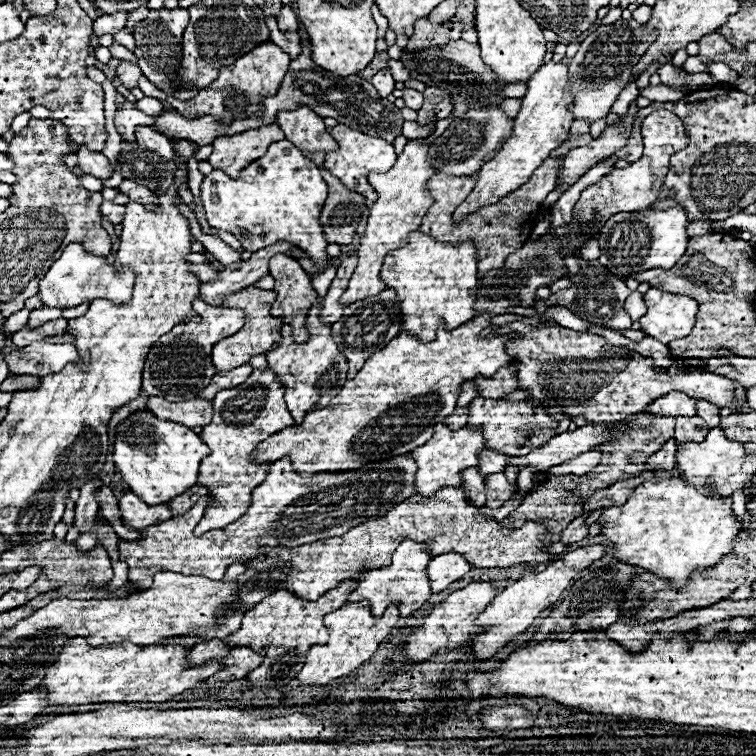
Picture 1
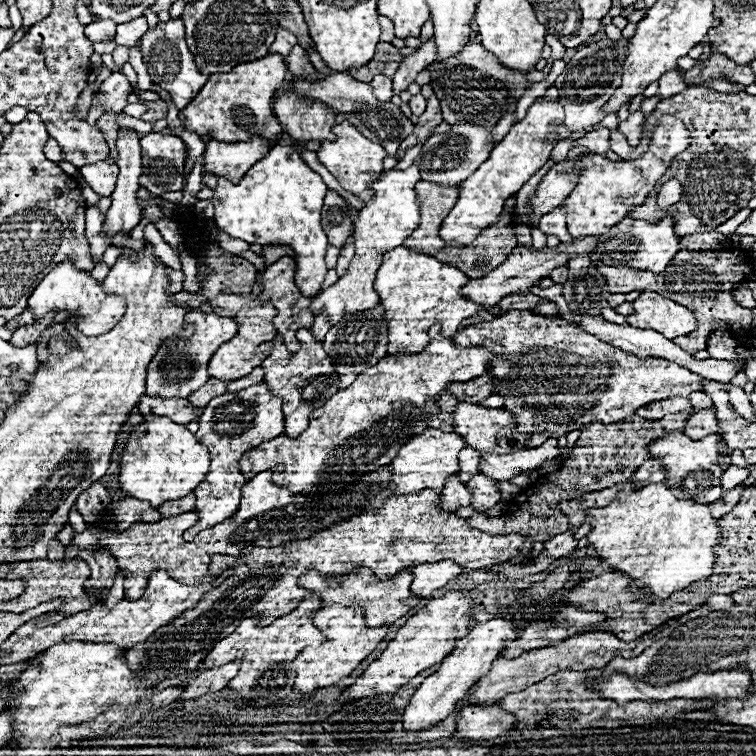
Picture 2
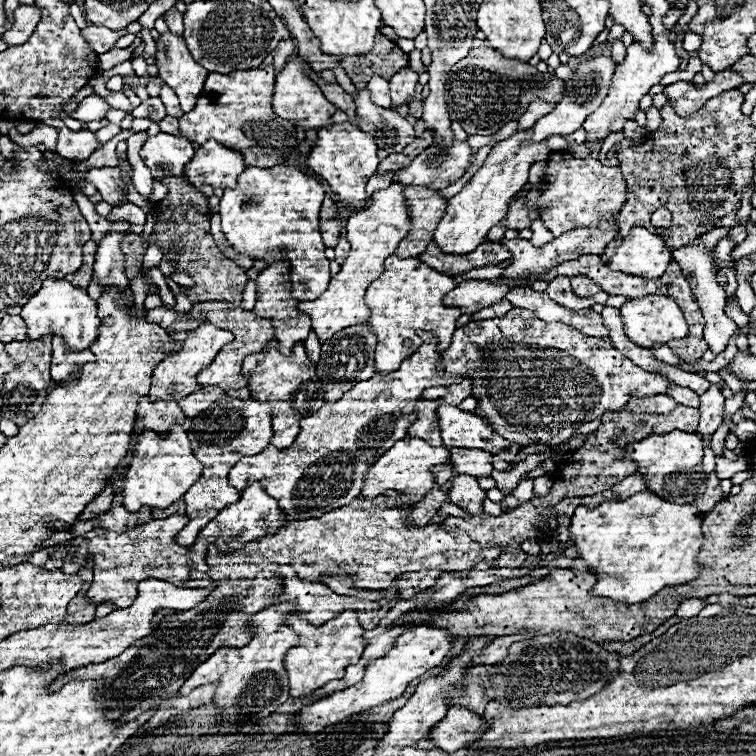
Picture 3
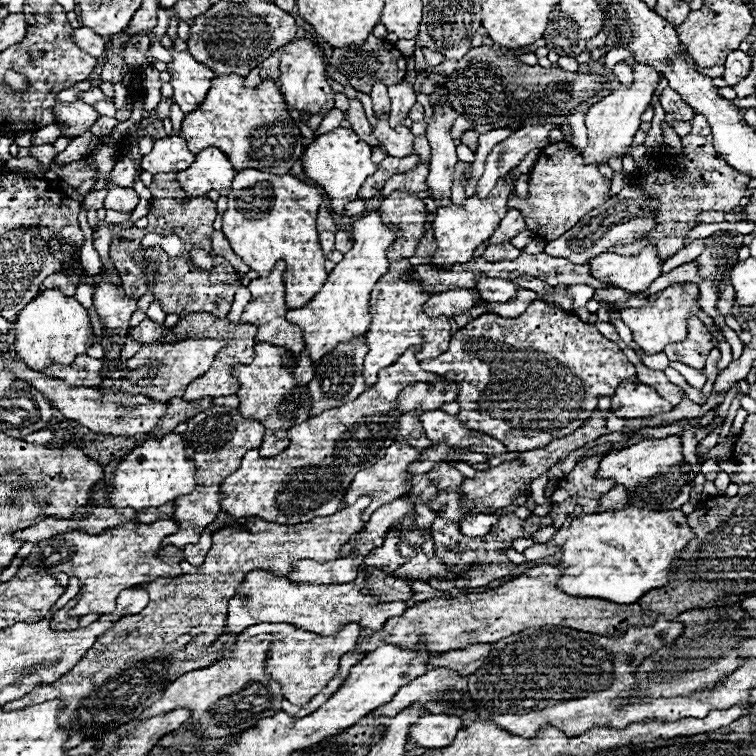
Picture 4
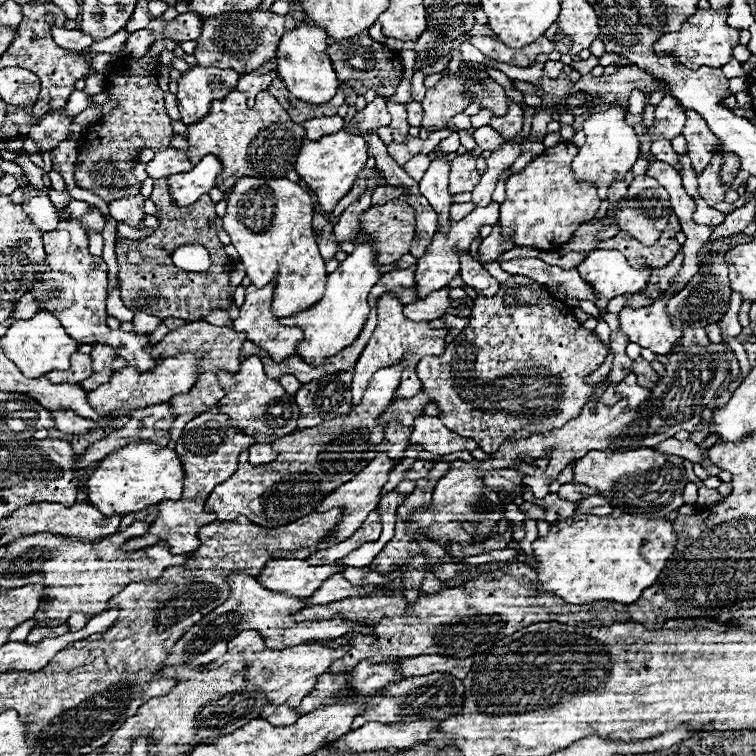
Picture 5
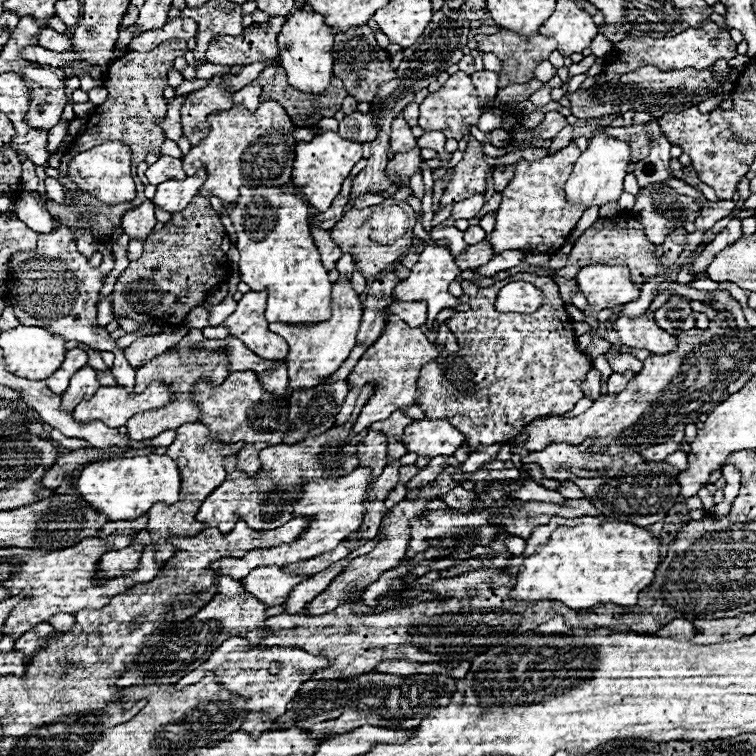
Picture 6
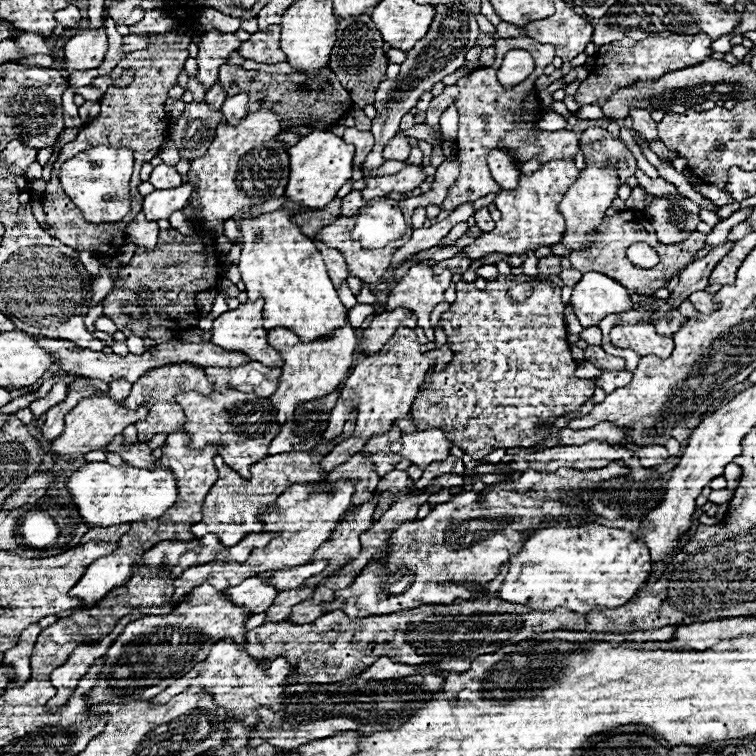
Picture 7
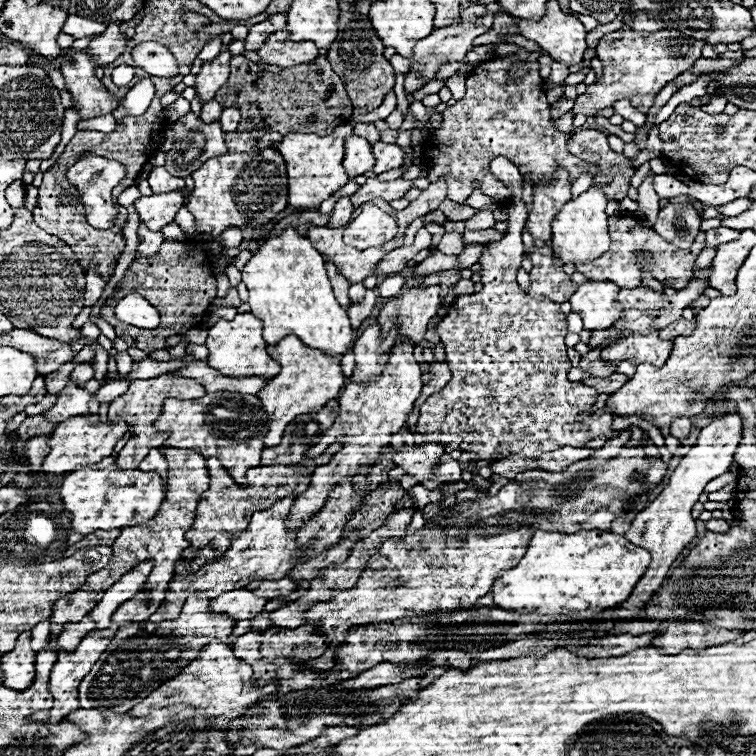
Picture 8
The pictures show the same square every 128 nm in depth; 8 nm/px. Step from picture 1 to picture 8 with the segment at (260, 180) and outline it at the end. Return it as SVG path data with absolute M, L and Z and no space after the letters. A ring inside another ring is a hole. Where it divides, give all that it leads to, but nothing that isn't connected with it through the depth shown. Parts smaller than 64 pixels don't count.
M266 228L262 230L264 234L256 240L252 258L242 270L242 282L250 290L250 312L264 322L266 344L276 344L276 340L296 334L306 346L332 356L346 354L352 346L352 328L346 310L332 294L322 254L294 228L286 228L278 236L272 236Z

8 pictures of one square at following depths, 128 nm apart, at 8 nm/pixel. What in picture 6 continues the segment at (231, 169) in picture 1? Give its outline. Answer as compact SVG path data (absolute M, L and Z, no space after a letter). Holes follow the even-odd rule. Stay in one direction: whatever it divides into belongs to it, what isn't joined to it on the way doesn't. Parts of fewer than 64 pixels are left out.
M200 168L194 176L186 176L182 180L166 180L166 182L158 184L158 190L156 190L156 196L152 202L158 204L160 208L164 208L166 212L180 212L198 194L198 190L206 182L206 178L208 178L206 168Z

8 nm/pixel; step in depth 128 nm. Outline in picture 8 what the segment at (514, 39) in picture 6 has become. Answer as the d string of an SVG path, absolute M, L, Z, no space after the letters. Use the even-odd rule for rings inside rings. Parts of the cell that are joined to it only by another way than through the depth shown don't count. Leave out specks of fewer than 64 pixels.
M520 48L518 56L502 56L498 60L478 64L468 76L466 98L460 98L454 106L442 112L442 128L436 130L436 136L430 138L430 146L426 146L424 164L428 166L430 182L438 178L446 180L450 200L462 204L474 192L474 188L480 188L486 196L498 202L510 200L512 194L508 194L508 188L496 180L488 168L496 156L508 156L508 160L520 168L522 176L530 172L530 182L540 180L544 174L550 174L560 166L568 168L572 182L582 172L590 172L592 176L598 174L594 164L584 164L584 160L568 152L566 142L570 134L558 132L550 124L550 104L542 92L538 58L540 52L528 52ZM518 58L528 58L530 72L516 82L508 82L506 70Z

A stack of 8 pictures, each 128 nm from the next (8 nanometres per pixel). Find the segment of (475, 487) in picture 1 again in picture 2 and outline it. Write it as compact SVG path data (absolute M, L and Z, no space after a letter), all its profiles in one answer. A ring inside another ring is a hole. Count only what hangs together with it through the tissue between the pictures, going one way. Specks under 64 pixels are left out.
M448 476L448 484L444 484L444 492L440 492L440 506L452 508L456 512L458 508L472 504L472 492L466 486L466 482L460 480L460 476Z

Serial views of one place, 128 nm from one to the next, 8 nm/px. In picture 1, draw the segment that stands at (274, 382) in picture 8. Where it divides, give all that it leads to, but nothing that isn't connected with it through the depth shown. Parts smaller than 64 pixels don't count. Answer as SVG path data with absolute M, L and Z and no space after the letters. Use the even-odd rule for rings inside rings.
M430 136L408 140L404 150L398 154L396 164L388 172L368 174L368 182L372 184L372 188L378 192L380 198L370 208L366 232L364 238L360 238L360 246L358 246L358 266L350 278L348 290L344 292L344 304L352 304L356 300L362 300L364 296L376 296L386 288L386 284L380 280L380 268L384 256L390 250L404 248L404 244L408 244L410 234L422 224L424 214L434 204L434 198L428 190L428 180L432 174L436 174L436 168L428 158L430 146L432 146Z

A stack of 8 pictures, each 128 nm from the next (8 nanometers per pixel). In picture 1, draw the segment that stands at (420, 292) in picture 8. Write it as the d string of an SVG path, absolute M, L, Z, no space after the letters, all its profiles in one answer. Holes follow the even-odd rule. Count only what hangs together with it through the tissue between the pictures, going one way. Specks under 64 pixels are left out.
M548 62L542 64L534 76L528 80L528 92L522 98L522 108L518 116L514 118L514 130L512 136L502 144L500 152L478 170L478 180L470 196L456 208L454 218L460 220L468 212L476 212L476 208L482 208L482 204L492 204L494 200L500 200L500 196L506 196L508 192L514 192L524 182L530 180L532 172L544 162L544 158L550 156L552 150L556 150L564 140L572 124L572 92L568 88L568 62Z

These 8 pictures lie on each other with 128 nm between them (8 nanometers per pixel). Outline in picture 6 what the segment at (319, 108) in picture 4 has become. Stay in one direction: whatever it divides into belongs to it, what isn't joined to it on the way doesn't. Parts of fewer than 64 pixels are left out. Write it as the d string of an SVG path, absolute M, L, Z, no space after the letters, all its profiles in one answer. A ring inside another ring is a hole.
M296 10L284 24L278 36L280 66L288 74L288 84L294 90L308 94L322 94L332 80L332 30L324 24L324 18L312 10Z

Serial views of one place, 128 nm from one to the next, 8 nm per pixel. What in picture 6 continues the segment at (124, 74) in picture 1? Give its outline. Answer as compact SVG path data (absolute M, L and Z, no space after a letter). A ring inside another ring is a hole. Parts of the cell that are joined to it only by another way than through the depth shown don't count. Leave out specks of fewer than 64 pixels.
M24 116L14 118L16 134L12 138L14 150L24 150L28 154L28 160L32 160L36 166L42 166L48 160L48 130L38 130L26 124Z

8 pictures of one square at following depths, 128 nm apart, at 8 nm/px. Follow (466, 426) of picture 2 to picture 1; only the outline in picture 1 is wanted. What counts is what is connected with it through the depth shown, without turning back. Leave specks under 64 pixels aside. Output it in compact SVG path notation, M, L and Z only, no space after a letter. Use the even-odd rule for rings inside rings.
M476 398L470 404L468 424L472 428L480 428L488 440L488 448L496 452L504 452L508 456L526 456L528 452L544 446L552 436L556 436L558 420L542 410L542 404L526 402L526 400L492 400L492 398Z

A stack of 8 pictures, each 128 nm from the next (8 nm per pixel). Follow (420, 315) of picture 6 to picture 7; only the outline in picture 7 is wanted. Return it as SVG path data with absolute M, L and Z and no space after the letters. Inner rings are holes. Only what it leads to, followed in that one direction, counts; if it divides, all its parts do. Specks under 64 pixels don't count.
M396 308L392 312L382 312L380 316L370 320L370 324L364 330L362 340L358 344L358 350L364 352L364 354L378 352L382 348L382 344L386 344L388 338L394 336L394 330L398 326L416 328L416 316L406 308Z

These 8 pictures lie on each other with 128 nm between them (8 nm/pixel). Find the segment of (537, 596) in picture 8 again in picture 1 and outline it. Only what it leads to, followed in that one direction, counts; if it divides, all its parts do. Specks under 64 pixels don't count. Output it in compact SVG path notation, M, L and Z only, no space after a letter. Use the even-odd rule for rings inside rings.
M682 478L644 482L634 490L634 494L628 498L626 504L604 508L598 522L602 526L602 534L610 542L614 542L612 552L618 562L644 568L656 574L658 578L670 578L674 586L686 584L692 570L714 566L720 556L730 552L734 536L742 528L742 520L732 512L732 496L720 496L720 498L706 496L696 486L688 484Z

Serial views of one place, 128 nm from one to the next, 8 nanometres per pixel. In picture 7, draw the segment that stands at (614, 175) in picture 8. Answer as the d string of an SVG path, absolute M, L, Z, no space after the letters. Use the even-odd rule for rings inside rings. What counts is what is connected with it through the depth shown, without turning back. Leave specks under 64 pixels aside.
M586 128L580 138L580 150L588 164L610 162L618 166L620 182L626 182L636 172L636 158L620 138L610 136L604 128Z

